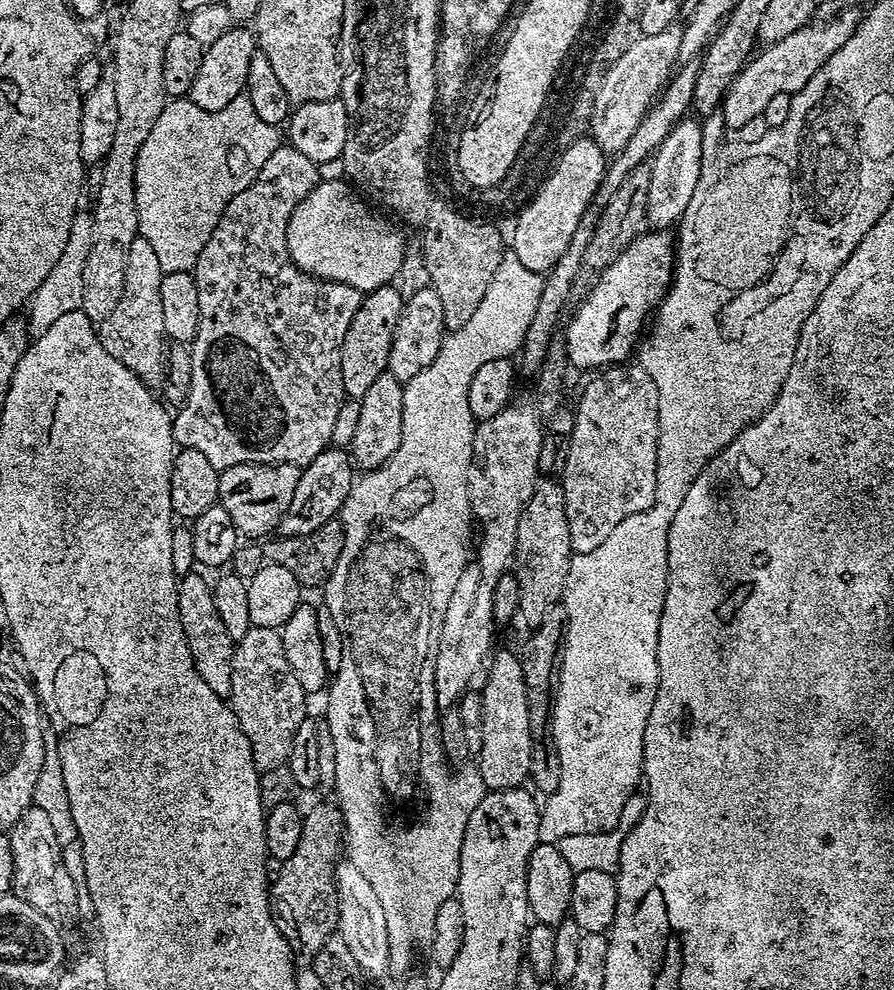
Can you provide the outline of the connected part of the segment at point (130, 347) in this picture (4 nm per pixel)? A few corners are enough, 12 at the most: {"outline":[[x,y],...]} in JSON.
{"outline":[[139,234],[99,321],[106,354],[160,390],[170,341],[154,246]]}

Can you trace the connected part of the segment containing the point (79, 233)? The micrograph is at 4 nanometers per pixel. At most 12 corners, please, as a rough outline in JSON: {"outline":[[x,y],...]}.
{"outline":[[77,211],[70,238],[26,308],[28,335],[84,307],[94,215]]}

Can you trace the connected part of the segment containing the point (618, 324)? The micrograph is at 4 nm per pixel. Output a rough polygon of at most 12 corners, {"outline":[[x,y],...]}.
{"outline":[[648,230],[606,266],[564,336],[573,369],[637,351],[668,293],[674,236]]}

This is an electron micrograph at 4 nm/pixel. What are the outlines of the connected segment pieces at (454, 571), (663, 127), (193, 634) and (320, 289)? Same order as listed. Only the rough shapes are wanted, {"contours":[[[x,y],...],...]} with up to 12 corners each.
{"contours":[[[505,255],[404,384],[323,607],[347,859],[409,971],[486,791],[434,672],[474,544],[470,380],[544,276]],[[700,61],[683,63],[634,138],[611,157],[597,192],[618,194],[689,111]],[[185,575],[182,630],[202,682],[232,695],[234,642],[212,584]],[[282,146],[194,269],[180,448],[309,464],[365,293],[288,249],[320,165]]]}

